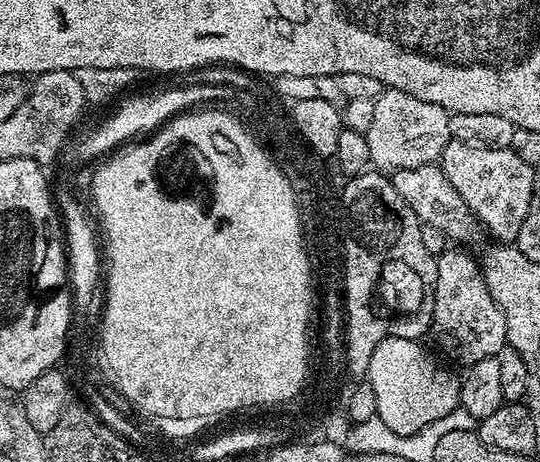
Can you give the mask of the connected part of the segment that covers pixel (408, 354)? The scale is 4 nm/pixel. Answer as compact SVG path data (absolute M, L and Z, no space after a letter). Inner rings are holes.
M388 336L383 338L373 348L371 359L367 365L366 381L371 382L373 393L376 396L377 417L385 420L385 424L393 432L419 436L426 426L447 418L461 406L461 382L454 378L443 366L438 366L427 355L425 347L411 336Z

